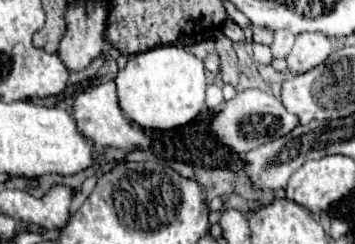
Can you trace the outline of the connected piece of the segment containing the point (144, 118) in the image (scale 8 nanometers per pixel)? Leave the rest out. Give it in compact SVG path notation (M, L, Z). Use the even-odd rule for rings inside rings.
M175 44L157 46L147 52L131 54L125 68L115 76L117 102L123 114L143 128L171 130L185 126L205 108L205 68L191 52Z

